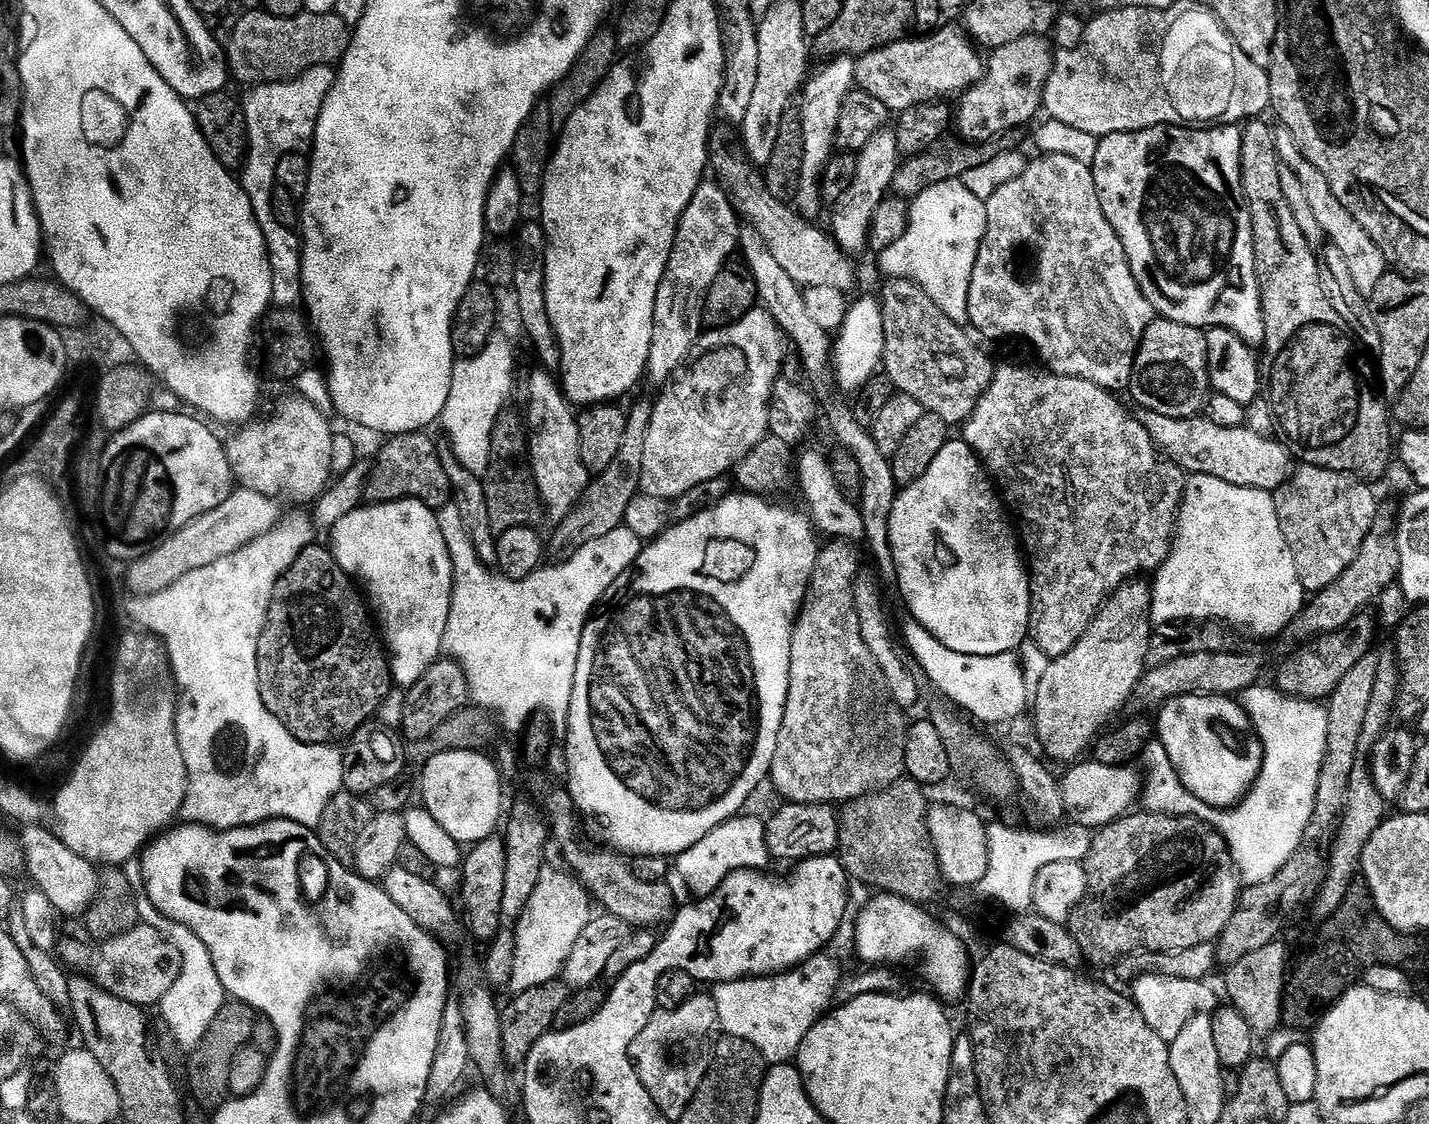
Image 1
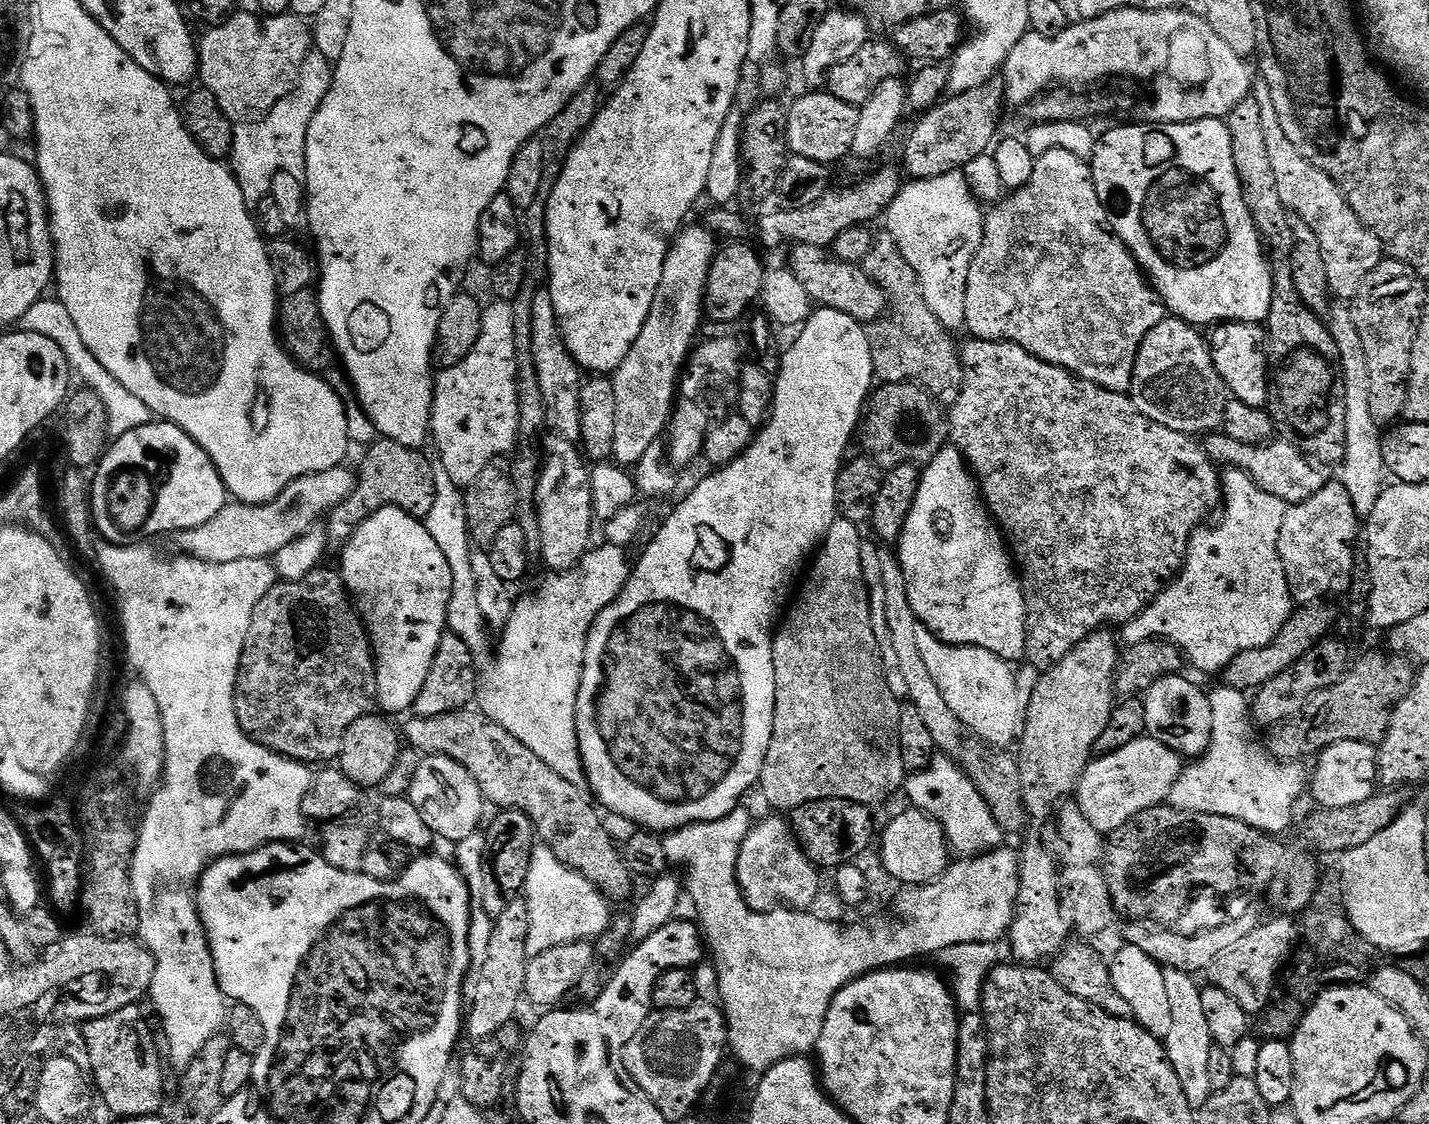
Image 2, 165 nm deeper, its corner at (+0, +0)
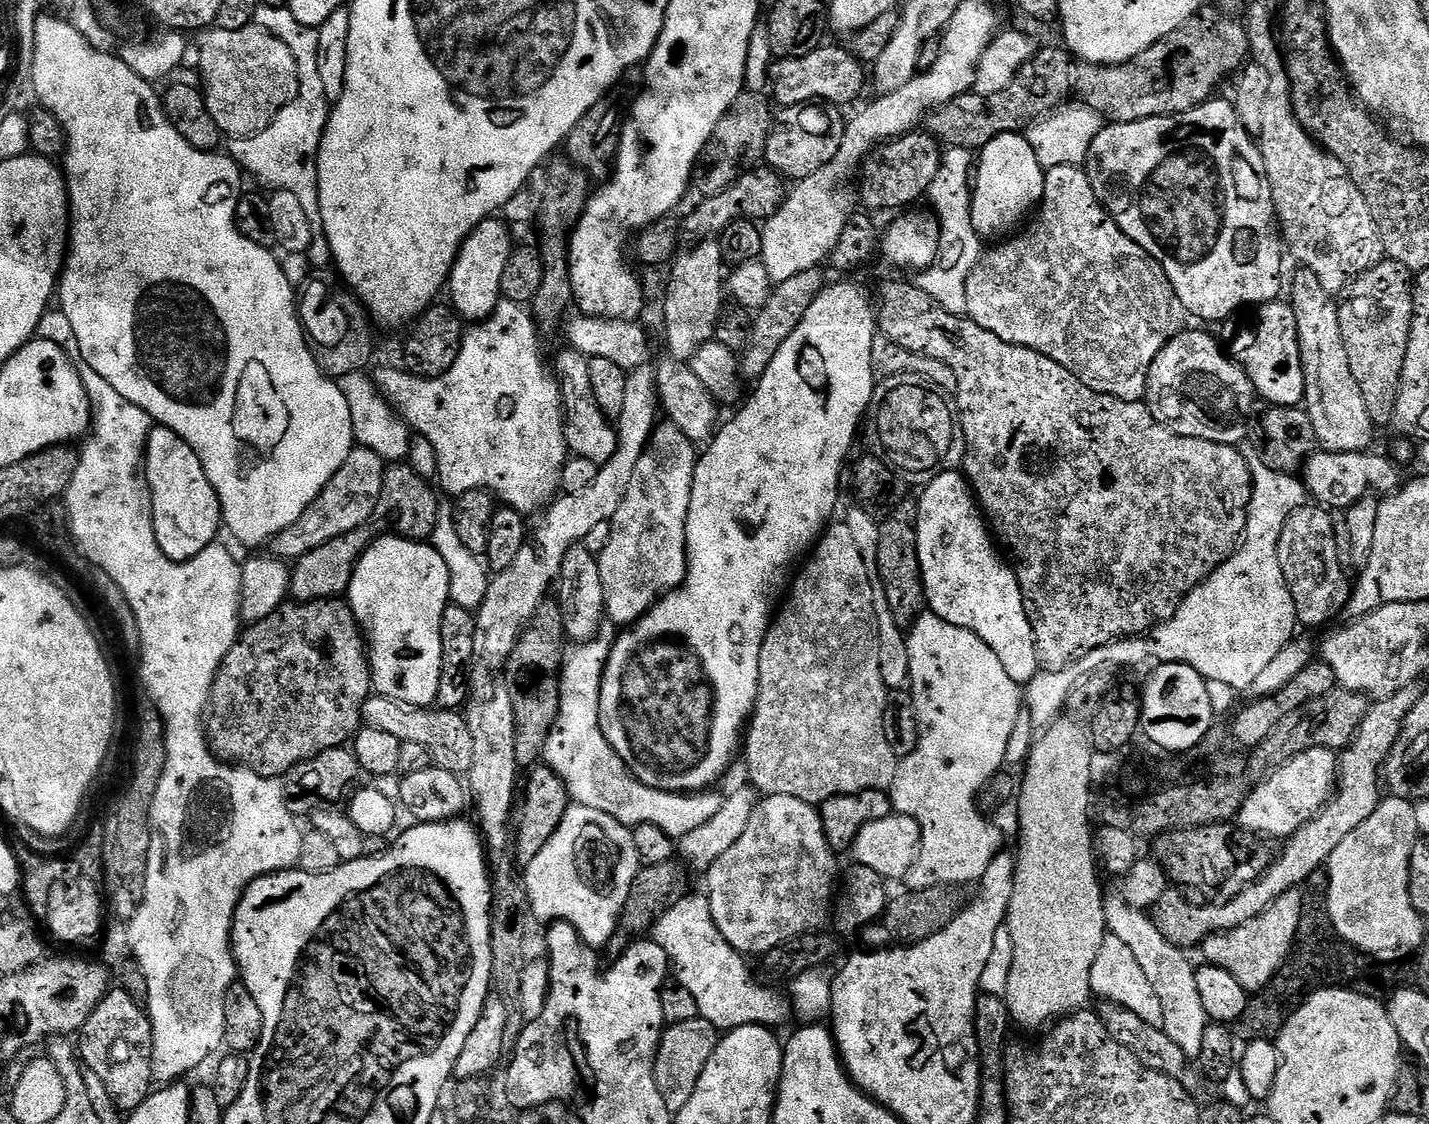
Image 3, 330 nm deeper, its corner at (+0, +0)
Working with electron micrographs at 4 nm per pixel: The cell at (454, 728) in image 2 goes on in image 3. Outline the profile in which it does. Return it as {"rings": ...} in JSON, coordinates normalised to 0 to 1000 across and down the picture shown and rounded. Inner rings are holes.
{"rings":[[[261,617],[255,625],[254,643],[262,649],[268,649],[269,653],[276,653],[280,660],[290,660],[292,664],[301,667],[301,674],[305,683],[320,689],[327,689],[330,685],[332,657],[327,640],[321,633],[307,628],[293,630],[287,628],[287,625]]]}

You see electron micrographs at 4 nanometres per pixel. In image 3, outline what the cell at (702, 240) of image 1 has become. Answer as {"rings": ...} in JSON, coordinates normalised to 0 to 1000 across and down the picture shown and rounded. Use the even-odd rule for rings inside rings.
{"rings":[[[456,327],[444,328],[438,340],[438,354],[435,357],[435,368],[432,375],[432,391],[430,407],[425,409],[418,419],[416,429],[407,436],[407,440],[393,440],[387,444],[380,456],[378,471],[362,489],[362,496],[355,505],[344,513],[340,532],[332,545],[333,567],[332,568],[332,593],[339,598],[348,599],[355,590],[358,580],[367,560],[374,551],[379,536],[384,529],[383,522],[392,514],[393,500],[400,488],[404,487],[421,464],[427,464],[438,443],[438,432],[444,425],[444,415],[453,399],[453,392],[460,376],[460,350],[459,336]],[[393,444],[393,445],[392,445]],[[375,477],[375,478],[374,478]]]}

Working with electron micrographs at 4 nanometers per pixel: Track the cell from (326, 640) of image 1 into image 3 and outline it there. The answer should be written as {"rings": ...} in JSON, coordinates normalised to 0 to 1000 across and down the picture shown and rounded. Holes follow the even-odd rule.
{"rings":[[[238,532],[199,536],[192,546],[171,558],[164,576],[158,582],[158,585],[151,601],[151,606],[148,608],[148,636],[144,641],[147,665],[155,677],[174,683],[176,687],[180,687],[181,690],[201,691],[202,687],[206,681],[209,681],[232,665],[241,665],[252,650],[255,639],[255,625],[257,625],[258,619],[261,618],[261,616],[259,584],[256,579],[256,569],[253,565],[252,555],[246,544],[246,540]]]}

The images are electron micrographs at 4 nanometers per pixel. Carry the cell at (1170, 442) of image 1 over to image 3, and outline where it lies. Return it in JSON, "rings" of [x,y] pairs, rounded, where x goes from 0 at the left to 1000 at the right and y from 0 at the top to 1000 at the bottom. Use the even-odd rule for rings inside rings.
{"rings":[[[922,400],[915,407],[911,417],[913,432],[915,440],[922,449],[930,454],[943,454],[951,445],[955,444],[961,434],[966,440],[973,440],[980,433],[980,417],[971,406],[962,406],[962,401],[957,402],[928,402]]]}

